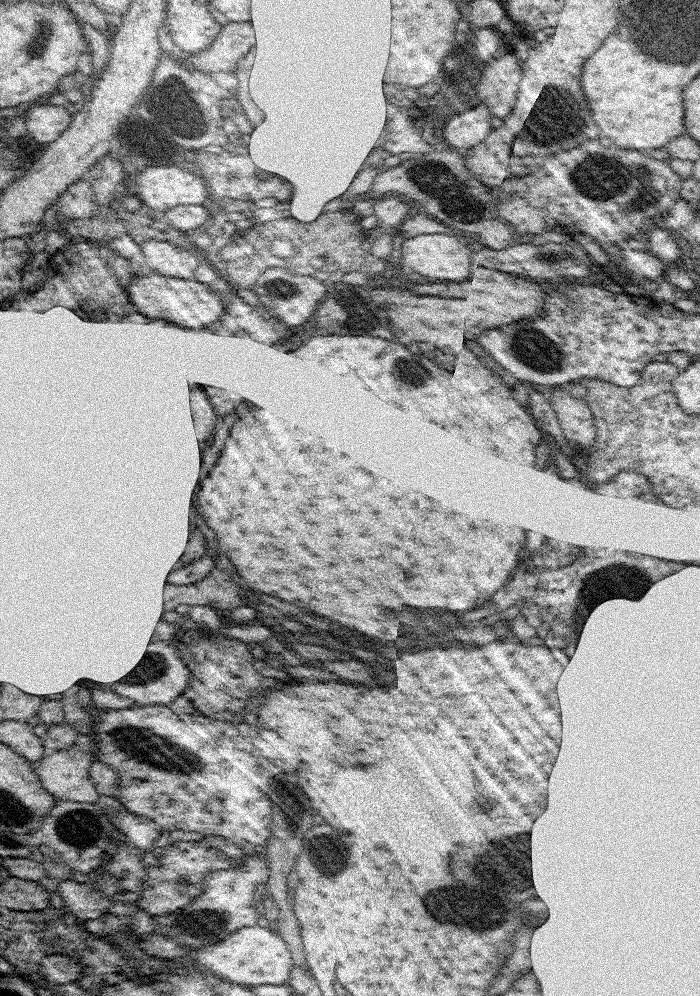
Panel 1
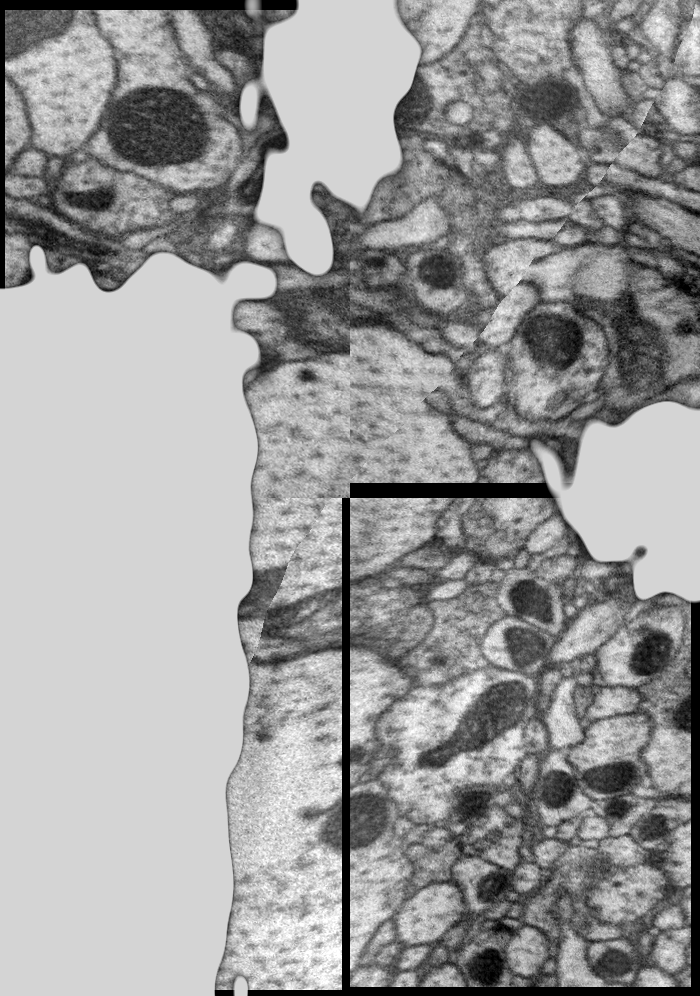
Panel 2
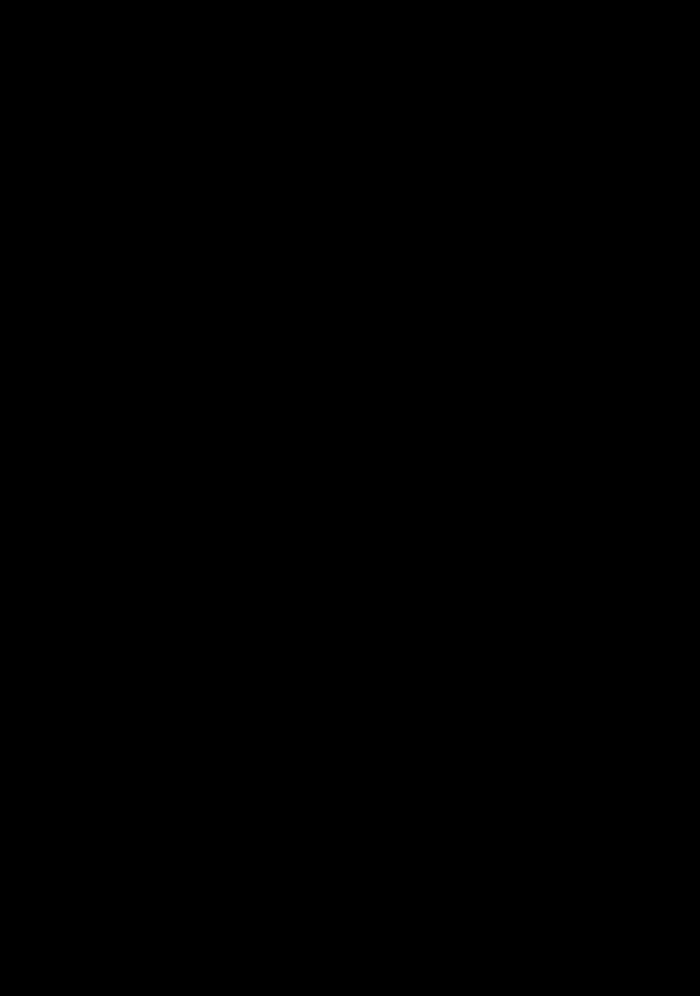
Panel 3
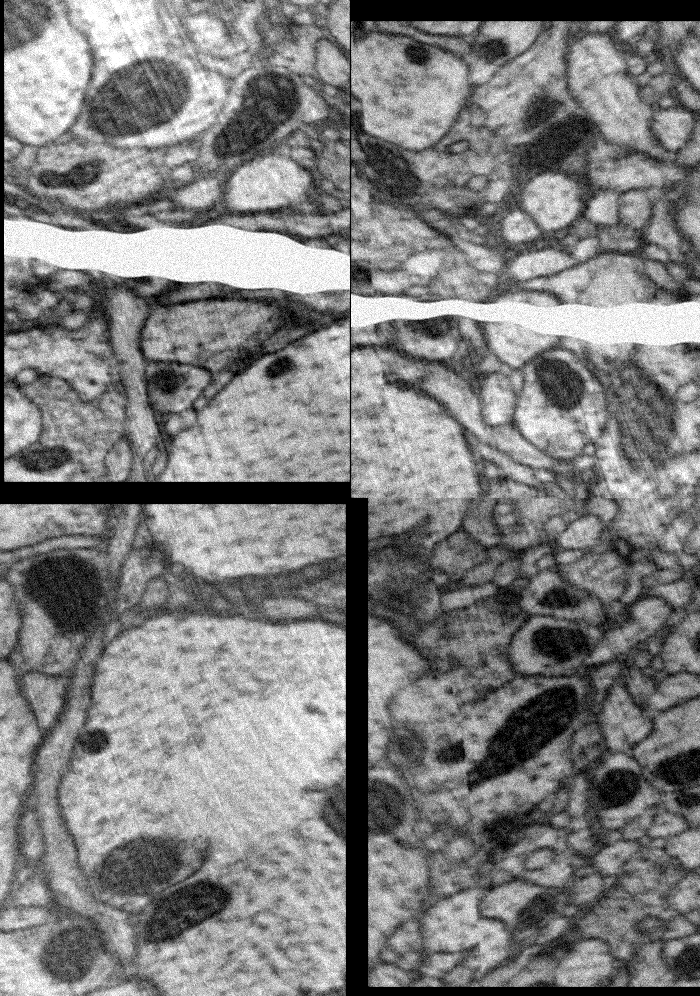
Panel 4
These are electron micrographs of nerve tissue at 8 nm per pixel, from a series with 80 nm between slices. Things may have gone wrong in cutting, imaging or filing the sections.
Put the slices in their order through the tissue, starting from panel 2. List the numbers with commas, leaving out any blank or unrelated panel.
2, 4, 1

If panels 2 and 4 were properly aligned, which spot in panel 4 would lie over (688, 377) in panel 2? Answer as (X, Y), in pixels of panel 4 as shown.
(691, 441)

